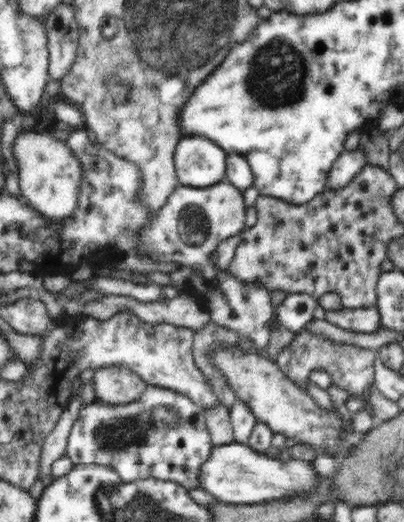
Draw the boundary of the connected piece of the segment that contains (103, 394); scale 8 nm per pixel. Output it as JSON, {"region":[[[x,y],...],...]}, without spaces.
{"region":[[[106,366],[95,372],[95,398],[108,404],[128,404],[140,398],[147,384],[124,366]]]}

